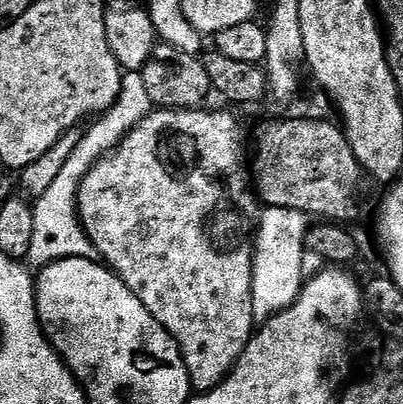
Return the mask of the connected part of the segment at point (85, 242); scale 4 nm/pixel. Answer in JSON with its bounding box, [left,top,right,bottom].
[28,71,152,269]

